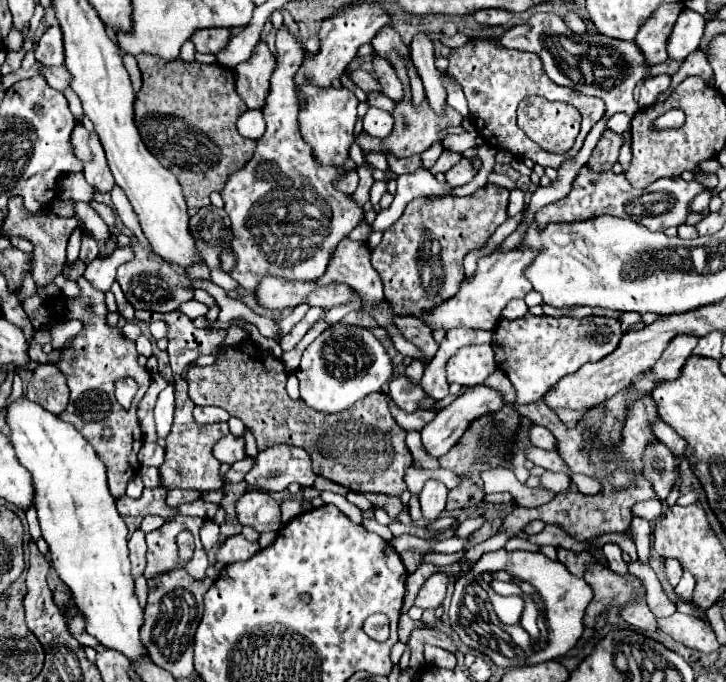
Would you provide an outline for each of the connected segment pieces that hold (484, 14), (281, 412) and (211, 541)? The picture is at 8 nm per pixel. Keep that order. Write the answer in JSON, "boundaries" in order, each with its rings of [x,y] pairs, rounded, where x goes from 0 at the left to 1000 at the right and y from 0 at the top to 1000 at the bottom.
{"boundaries":[[[[661,15],[661,18],[653,18],[653,26],[658,35],[686,38],[686,35],[700,35],[702,18],[697,18],[697,15]]],[[[339,499],[328,507],[317,507],[306,525],[300,525],[289,537],[264,537],[259,543],[256,557],[262,560],[262,584],[273,595],[303,595],[317,610],[331,613],[353,639],[355,660],[366,660],[369,654],[383,651],[399,651],[419,657],[430,672],[430,686],[438,698],[446,698],[463,710],[477,713],[488,721],[526,721],[548,727],[559,716],[556,710],[556,689],[567,680],[567,666],[559,657],[559,633],[551,630],[534,601],[532,584],[523,581],[523,575],[512,575],[496,589],[490,589],[485,598],[471,601],[466,607],[444,607],[430,598],[424,598],[416,587],[405,589],[391,575],[394,566],[394,548],[391,537],[383,525],[372,522],[361,510],[355,510],[347,499]]],[[[284,762],[281,774],[275,777],[281,809],[289,809],[300,798],[300,768],[295,762]]]]}

